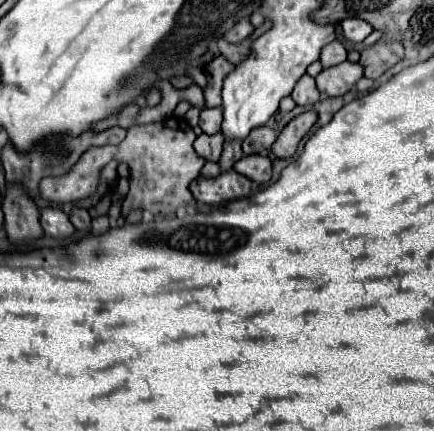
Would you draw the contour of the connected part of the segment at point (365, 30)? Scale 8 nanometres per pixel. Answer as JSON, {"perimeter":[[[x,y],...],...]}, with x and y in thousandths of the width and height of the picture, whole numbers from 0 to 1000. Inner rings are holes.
{"perimeter":[[[800,42],[786,51],[786,60],[790,60],[790,79],[804,97],[836,97],[859,74],[850,51],[841,51],[832,42]]]}

